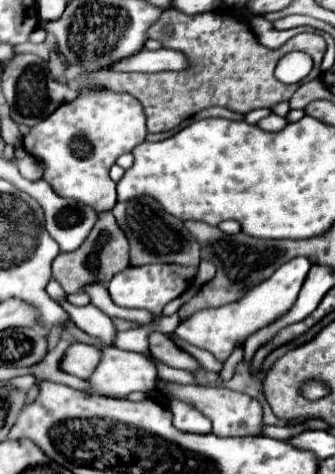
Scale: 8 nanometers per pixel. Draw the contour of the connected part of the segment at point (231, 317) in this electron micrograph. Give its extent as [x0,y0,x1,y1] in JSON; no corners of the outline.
[176,258,312,362]

